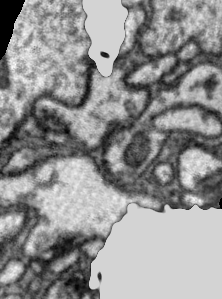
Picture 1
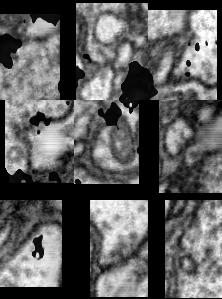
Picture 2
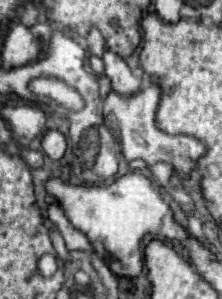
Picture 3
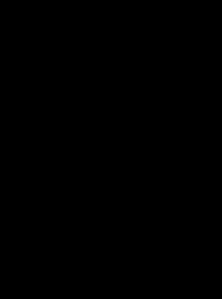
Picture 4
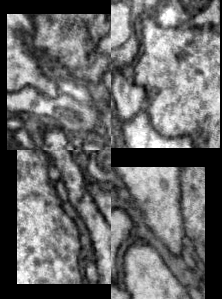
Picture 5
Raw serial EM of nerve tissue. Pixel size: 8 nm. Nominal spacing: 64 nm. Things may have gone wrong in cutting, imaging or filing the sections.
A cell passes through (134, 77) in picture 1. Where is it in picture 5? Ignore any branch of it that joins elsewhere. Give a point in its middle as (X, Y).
(128, 96)

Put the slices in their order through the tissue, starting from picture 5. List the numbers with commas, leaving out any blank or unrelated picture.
5, 2, 3, 1

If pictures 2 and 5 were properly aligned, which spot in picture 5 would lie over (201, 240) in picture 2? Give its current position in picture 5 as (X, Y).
(52, 226)

